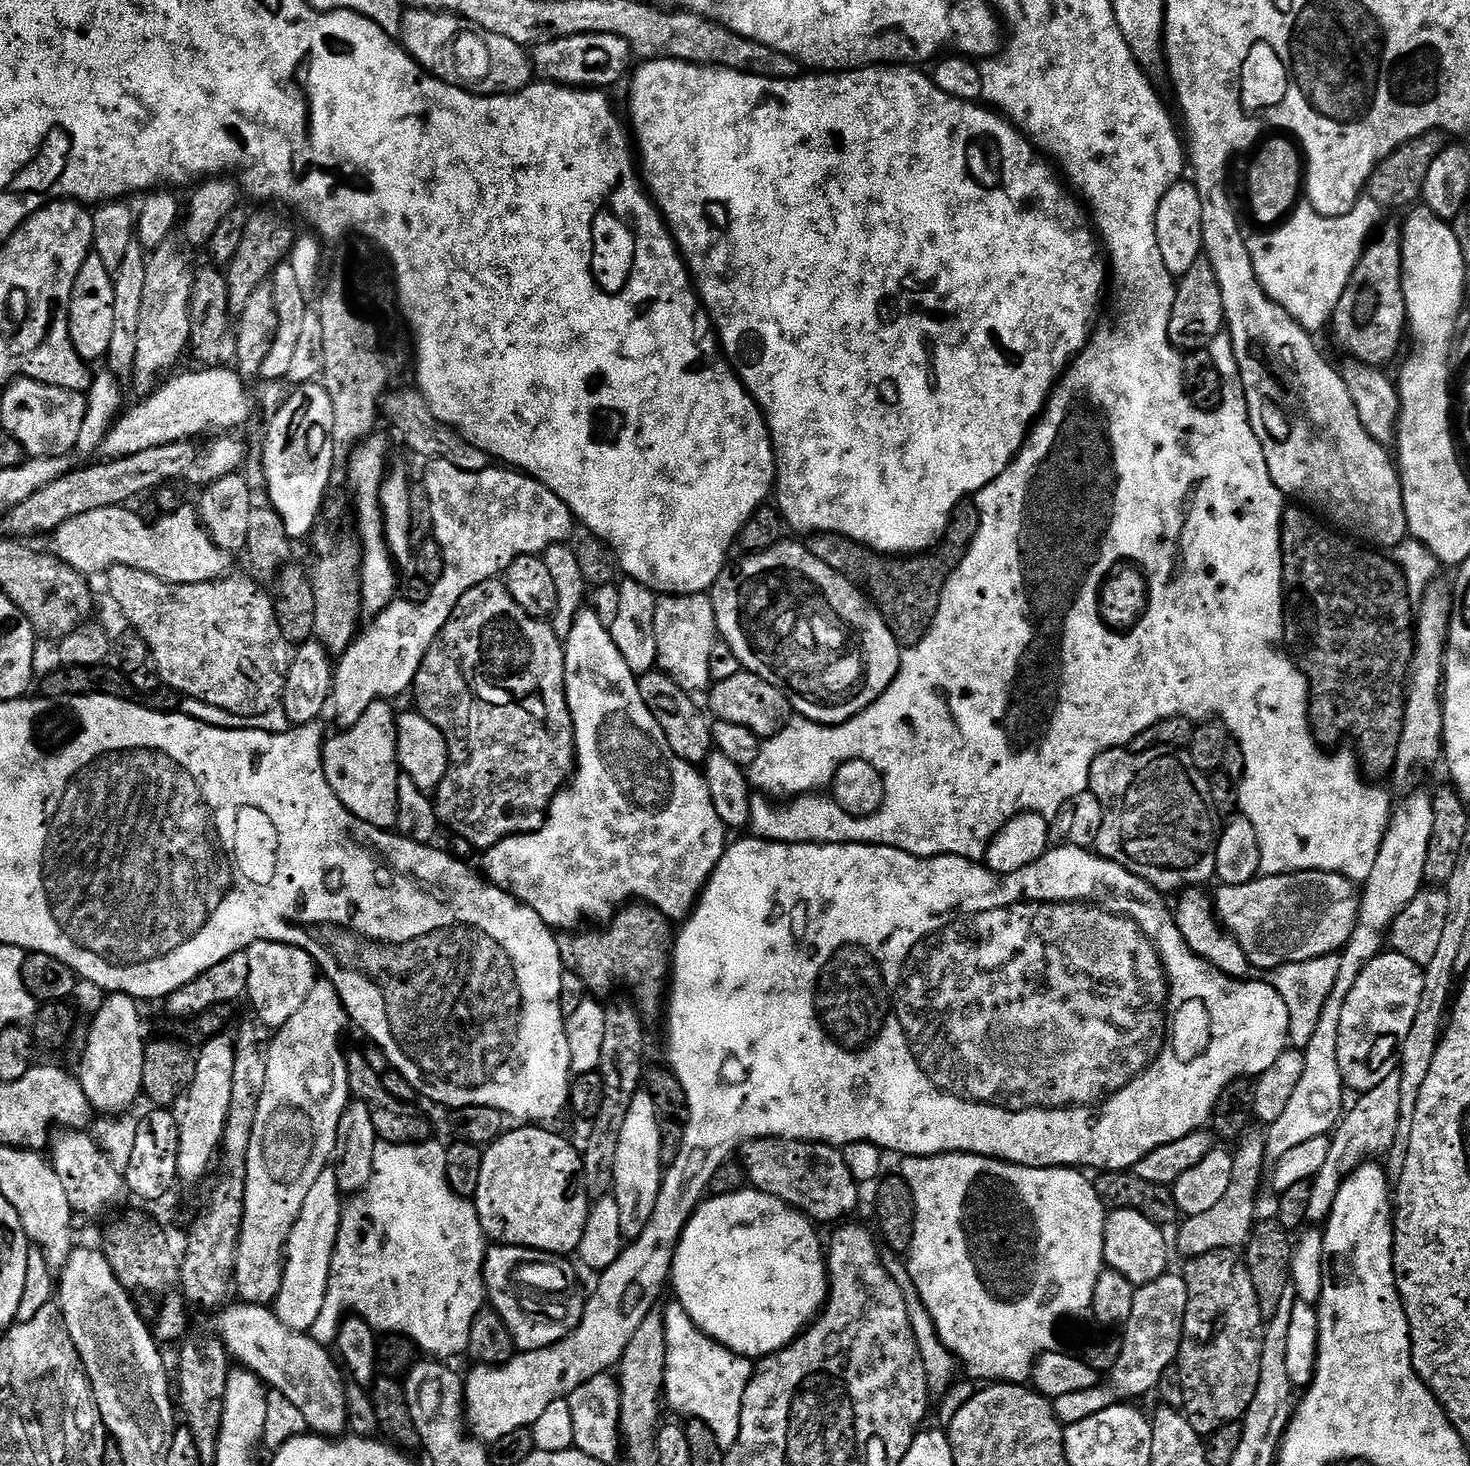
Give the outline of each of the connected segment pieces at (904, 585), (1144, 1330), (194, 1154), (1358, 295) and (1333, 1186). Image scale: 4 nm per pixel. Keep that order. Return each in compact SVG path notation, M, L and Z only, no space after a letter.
M967 499L956 507L956 517L952 520L952 537L937 556L911 560L909 564L896 564L892 560L876 560L876 556L848 550L841 554L838 570L851 584L863 590L875 604L886 626L890 626L896 641L904 648L912 648L926 635L928 627L932 624L932 608L938 608L936 595L942 594L951 576L948 568L952 568L952 564L962 562L972 539L978 534L979 525L980 512L975 503Z
M1165 1274L1159 1276L1154 1282L1142 1284L1136 1288L1134 1294L1134 1310L1130 1310L1128 1323L1123 1325L1122 1339L1120 1342L1120 1357L1112 1368L1110 1379L1112 1388L1087 1388L1085 1392L1078 1394L1062 1394L1055 1397L1054 1407L1056 1416L1060 1419L1061 1425L1067 1426L1074 1422L1082 1422L1082 1418L1090 1418L1090 1414L1098 1414L1104 1408L1117 1403L1121 1398L1132 1398L1128 1396L1144 1396L1164 1376L1168 1367L1177 1363L1180 1355L1180 1339L1184 1337L1184 1319L1186 1318L1186 1306L1188 1305L1188 1291L1183 1275Z
M228 1034L209 1038L195 1053L192 1084L183 1101L184 1113L178 1116L180 1137L174 1157L177 1174L188 1184L198 1183L207 1174L208 1167L209 1172L213 1167L220 1139L224 1137L226 1114L230 1114L230 1090L234 1086L235 1061L236 1046L233 1037Z
M1399 223L1386 224L1365 247L1330 321L1330 332L1352 355L1349 357L1357 364L1368 364L1378 369L1388 366L1384 364L1395 358L1403 340L1405 343L1408 322L1408 311L1404 305L1404 271L1400 269L1402 228Z
M1399 1075L1387 1076L1382 1082L1378 1082L1378 1086L1374 1086L1374 1090L1363 1093L1357 1100L1360 1101L1353 1108L1351 1105L1343 1113L1332 1136L1330 1154L1326 1156L1326 1166L1322 1166L1320 1173L1311 1181L1309 1221L1327 1221L1334 1206L1334 1198L1349 1175L1365 1163L1366 1158L1380 1158L1376 1157L1380 1155L1383 1157L1391 1153L1396 1144L1400 1111L1402 1110L1402 1086Z

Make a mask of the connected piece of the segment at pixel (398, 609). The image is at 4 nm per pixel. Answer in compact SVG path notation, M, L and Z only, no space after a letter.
M430 460L427 461L426 467L428 469L424 472L424 492L428 495L428 512L432 515L432 532L431 535L439 542L440 548L444 552L444 569L442 574L435 577L434 585L426 598L422 602L408 602L403 598L398 598L387 605L382 611L375 613L373 620L364 630L362 634L357 635L351 644L344 651L344 655L339 657L338 663L334 668L334 679L332 682L332 691L330 697L330 704L333 708L336 707L336 716L340 719L340 728L347 730L354 727L358 722L358 718L362 718L362 714L366 714L366 710L372 705L375 700L384 700L385 698L392 698L388 696L400 696L404 691L411 689L416 683L416 675L422 666L422 662L426 658L426 654L430 650L430 646L436 640L436 635L444 629L446 622L452 616L453 610L457 606L457 602L462 598L464 592L469 592L474 586L478 586L487 580L495 580L511 565L516 556L530 555L540 556L552 544L565 543L566 538L572 532L572 524L574 525L574 517L572 511L568 509L562 502L562 498L558 498L558 494L550 491L542 482L538 482L532 476L526 476L519 470L509 470L504 466L489 466L486 470L481 472L467 472L458 466L454 466L445 460Z

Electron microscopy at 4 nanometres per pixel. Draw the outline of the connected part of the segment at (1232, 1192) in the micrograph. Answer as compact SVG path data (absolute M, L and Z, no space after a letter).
M1263 1135L1250 1137L1240 1149L1235 1149L1232 1158L1234 1174L1230 1174L1230 1187L1226 1189L1226 1194L1222 1194L1222 1202L1206 1210L1206 1214L1187 1217L1188 1232L1178 1233L1176 1240L1174 1236L1175 1251L1177 1248L1184 1258L1191 1258L1210 1254L1210 1250L1240 1250L1247 1245L1253 1235L1252 1219L1256 1216L1256 1191L1260 1188L1264 1160L1266 1161L1266 1140Z

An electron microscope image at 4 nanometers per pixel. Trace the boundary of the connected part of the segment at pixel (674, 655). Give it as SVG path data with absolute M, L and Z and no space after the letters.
M661 595L656 601L653 618L659 671L665 672L678 686L682 686L684 692L703 693L711 681L710 650L718 641L711 595Z

